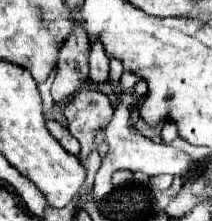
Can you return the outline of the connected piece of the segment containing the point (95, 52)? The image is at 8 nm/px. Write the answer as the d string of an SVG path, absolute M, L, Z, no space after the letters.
M94 40L90 46L90 80L94 84L102 84L108 80L108 58L100 40Z

